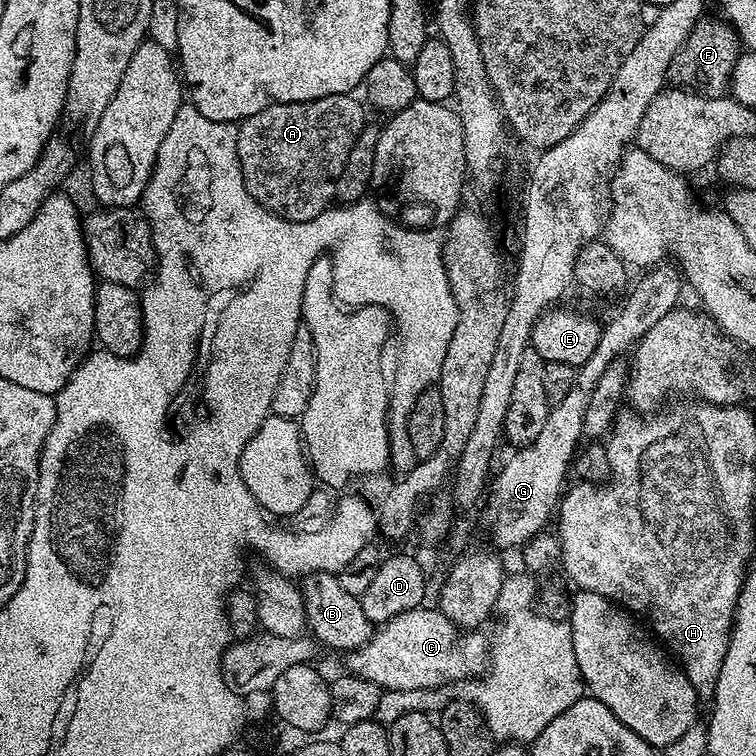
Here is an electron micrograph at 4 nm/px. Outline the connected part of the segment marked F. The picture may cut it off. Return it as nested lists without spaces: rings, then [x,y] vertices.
[[[701,18],[670,62],[667,79],[706,96],[724,96],[732,83],[732,71],[742,51],[739,32],[723,18]]]

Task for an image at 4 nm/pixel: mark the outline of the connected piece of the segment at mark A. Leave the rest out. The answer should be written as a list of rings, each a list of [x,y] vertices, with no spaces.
[[[334,94],[306,102],[274,102],[266,106],[266,110],[258,110],[258,114],[239,121],[236,139],[238,162],[242,166],[246,190],[250,190],[263,208],[283,220],[306,222],[322,214],[333,203],[336,180],[342,174],[342,166],[346,166],[346,158],[350,158],[350,146],[354,146],[366,123],[365,105],[360,105],[354,97],[352,94]]]

